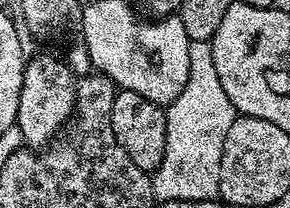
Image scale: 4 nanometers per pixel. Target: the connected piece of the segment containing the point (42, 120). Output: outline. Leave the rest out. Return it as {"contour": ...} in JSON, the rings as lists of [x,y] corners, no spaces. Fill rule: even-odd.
{"contour":[[[40,52],[27,61],[16,120],[25,145],[42,148],[55,139],[54,134],[63,129],[73,115],[76,86],[75,75],[61,57]]]}

